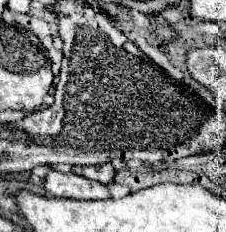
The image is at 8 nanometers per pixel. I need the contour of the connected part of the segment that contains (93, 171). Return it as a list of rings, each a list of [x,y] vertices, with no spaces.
[[[104,163],[104,165],[88,165],[88,167],[82,167],[82,165],[76,165],[72,169],[76,175],[82,175],[86,179],[94,179],[98,183],[112,183],[114,179],[114,167],[110,163]]]

